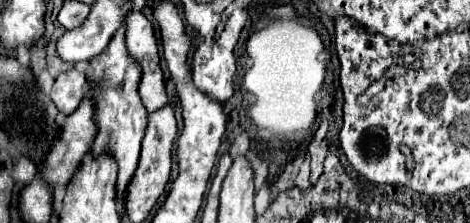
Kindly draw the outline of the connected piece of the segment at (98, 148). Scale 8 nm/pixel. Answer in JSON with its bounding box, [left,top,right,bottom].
[87,27,147,205]

